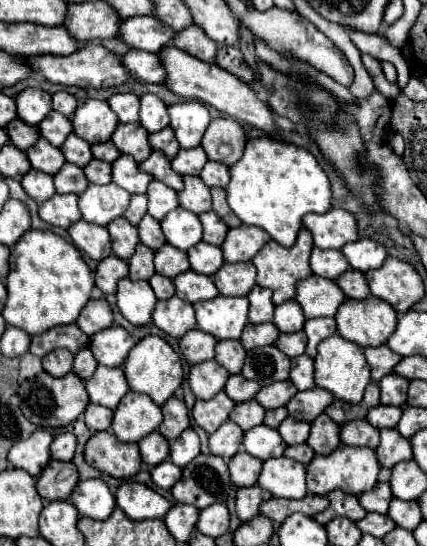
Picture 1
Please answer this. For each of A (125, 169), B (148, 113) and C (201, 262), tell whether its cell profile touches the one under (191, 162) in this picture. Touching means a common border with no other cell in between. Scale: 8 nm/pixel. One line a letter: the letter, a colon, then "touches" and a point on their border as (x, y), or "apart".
A: apart
B: apart
C: apart

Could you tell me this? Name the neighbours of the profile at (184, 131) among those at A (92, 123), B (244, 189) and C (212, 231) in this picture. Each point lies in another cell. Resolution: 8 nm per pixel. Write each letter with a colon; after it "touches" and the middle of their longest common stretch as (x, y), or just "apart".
A: apart
B: apart
C: apart

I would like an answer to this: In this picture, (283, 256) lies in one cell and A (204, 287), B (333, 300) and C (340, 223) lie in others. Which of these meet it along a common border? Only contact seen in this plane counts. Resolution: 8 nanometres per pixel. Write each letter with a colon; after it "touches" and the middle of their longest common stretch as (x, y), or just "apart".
A: apart
B: touches (298, 282)
C: touches (311, 234)

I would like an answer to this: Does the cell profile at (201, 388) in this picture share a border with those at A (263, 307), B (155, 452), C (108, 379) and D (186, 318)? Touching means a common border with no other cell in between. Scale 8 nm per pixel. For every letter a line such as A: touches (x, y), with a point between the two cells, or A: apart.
A: apart
B: apart
C: apart
D: apart

